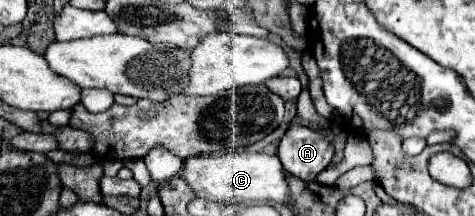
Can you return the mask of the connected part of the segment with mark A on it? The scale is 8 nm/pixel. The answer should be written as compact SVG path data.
M293 122L281 138L277 156L289 174L309 184L315 182L319 172L329 166L333 146L325 134Z

